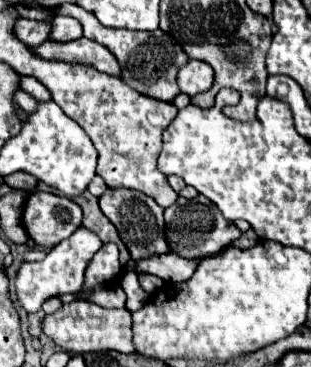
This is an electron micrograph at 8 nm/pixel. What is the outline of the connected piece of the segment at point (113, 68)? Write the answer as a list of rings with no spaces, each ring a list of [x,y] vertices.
[[[77,38],[73,42],[43,42],[41,46],[33,48],[37,56],[47,58],[47,60],[61,60],[61,62],[71,62],[71,64],[85,64],[93,66],[99,72],[119,76],[121,68],[117,58],[101,44],[89,40],[89,38]]]

